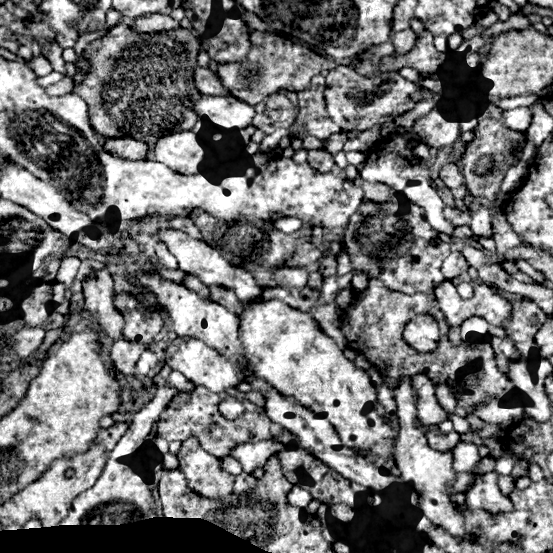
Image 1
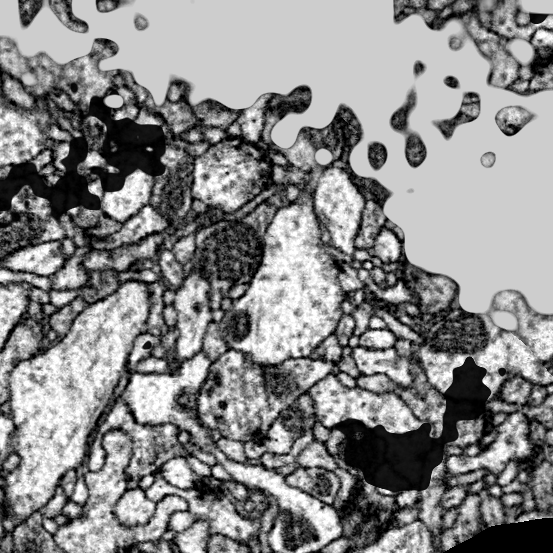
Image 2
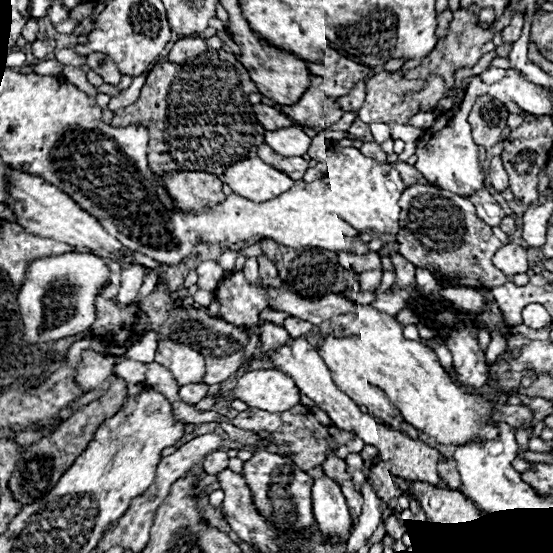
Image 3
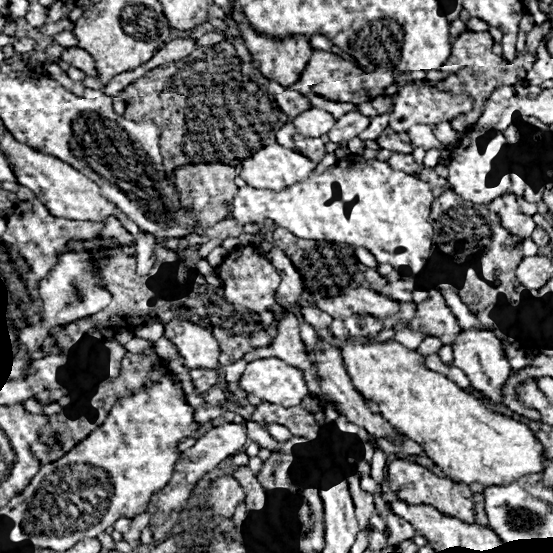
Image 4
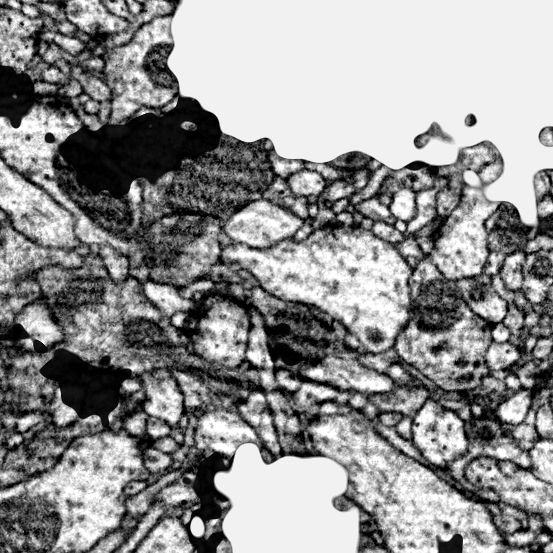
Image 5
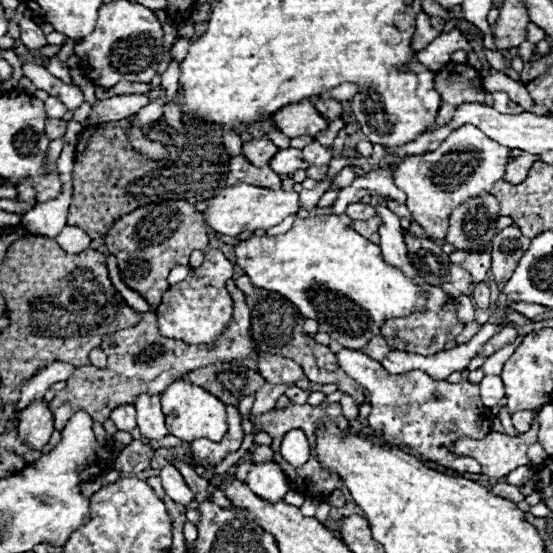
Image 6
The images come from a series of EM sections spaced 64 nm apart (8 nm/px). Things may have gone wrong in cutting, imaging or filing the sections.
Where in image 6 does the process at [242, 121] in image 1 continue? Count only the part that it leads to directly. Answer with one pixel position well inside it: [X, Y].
[287, 162]

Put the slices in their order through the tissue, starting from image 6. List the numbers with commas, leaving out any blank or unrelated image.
6, 2, 5, 4, 3, 1

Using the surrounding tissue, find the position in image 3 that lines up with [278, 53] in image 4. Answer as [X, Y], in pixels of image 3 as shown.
[280, 74]

